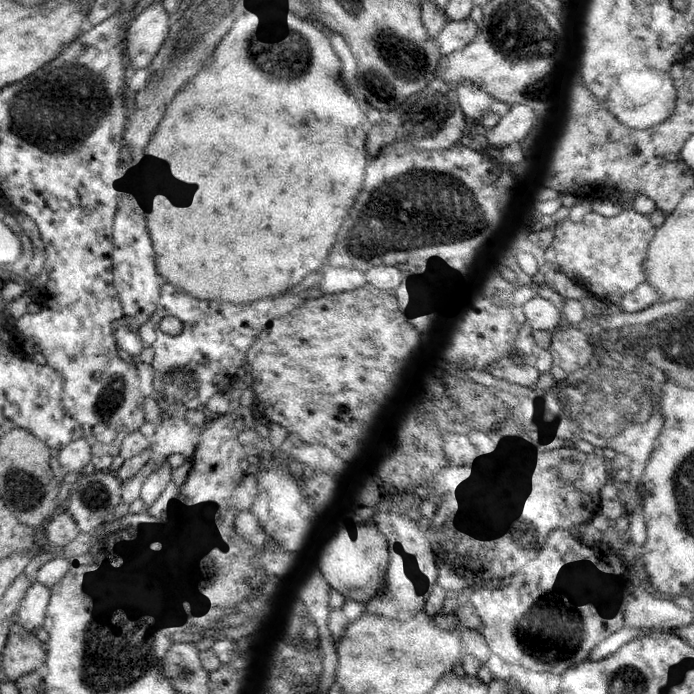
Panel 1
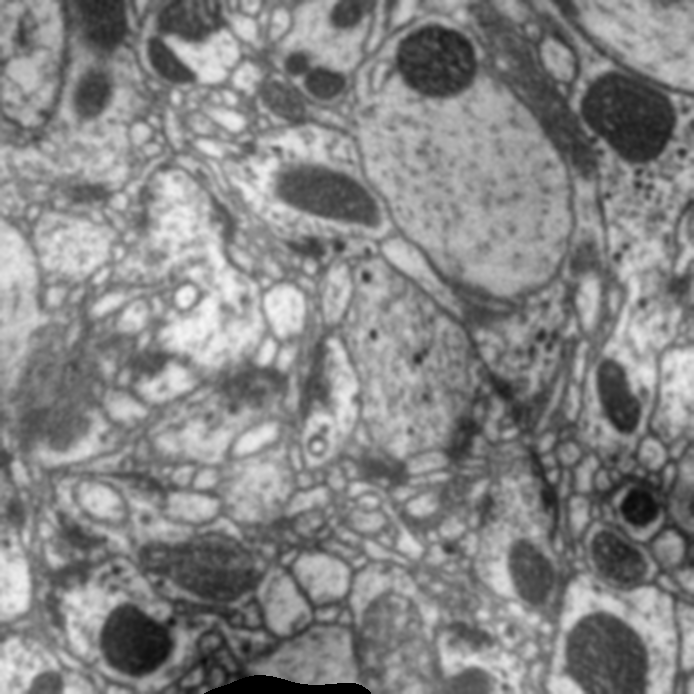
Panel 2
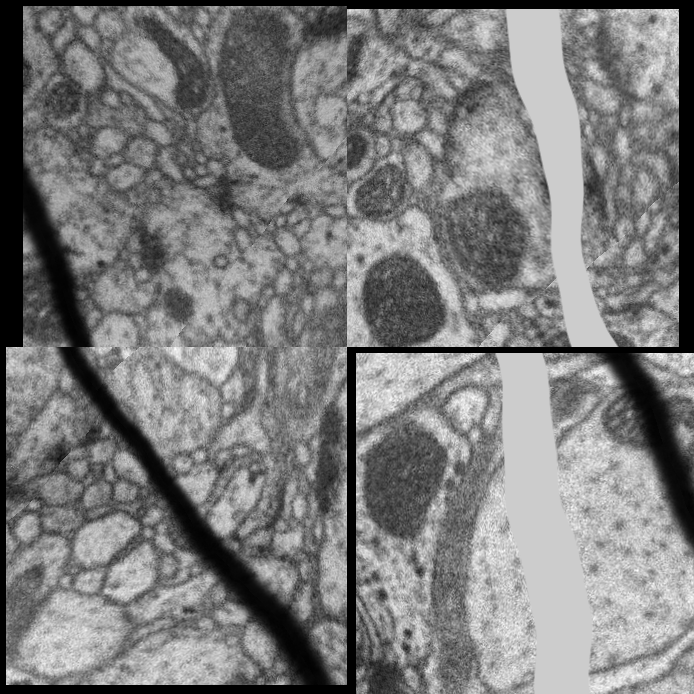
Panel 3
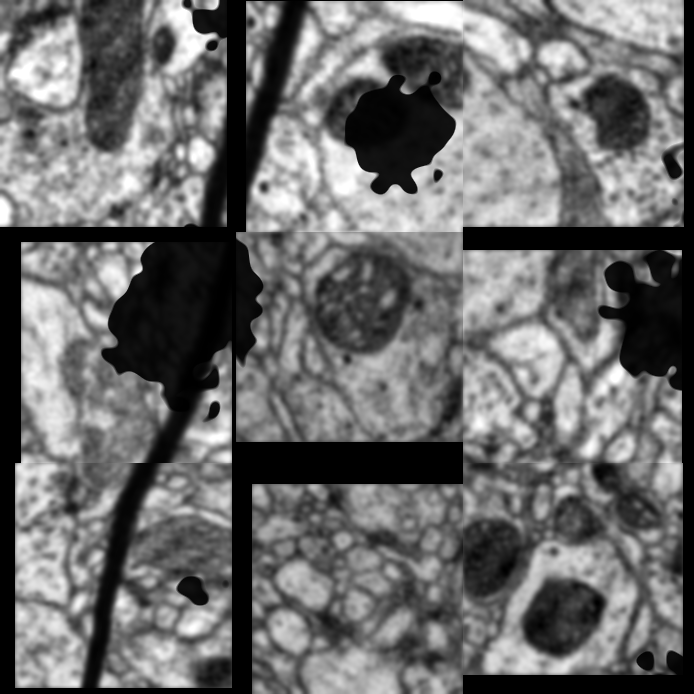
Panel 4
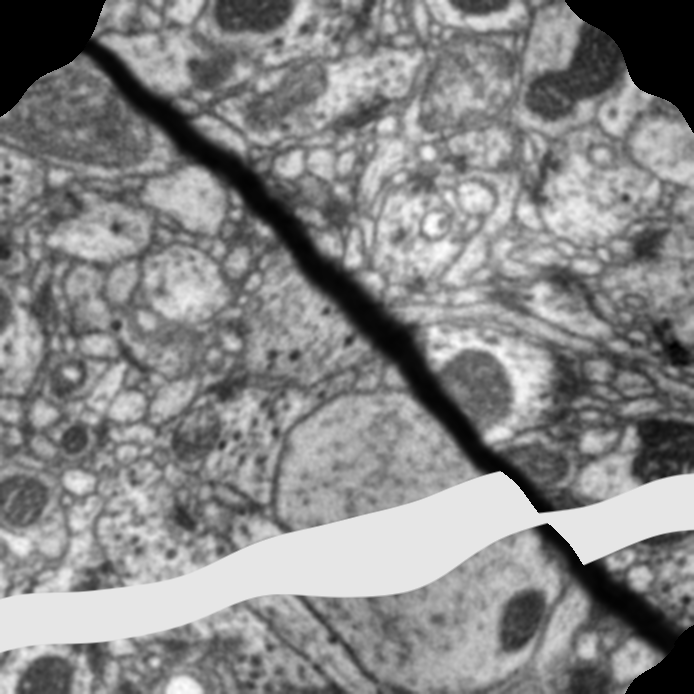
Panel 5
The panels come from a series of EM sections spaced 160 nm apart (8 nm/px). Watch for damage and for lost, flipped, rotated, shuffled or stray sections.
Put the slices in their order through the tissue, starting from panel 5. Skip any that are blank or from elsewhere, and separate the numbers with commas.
5, 1, 2, 3, 4

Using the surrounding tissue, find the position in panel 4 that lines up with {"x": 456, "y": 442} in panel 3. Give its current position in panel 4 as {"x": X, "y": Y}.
{"x": 566, "y": 79}

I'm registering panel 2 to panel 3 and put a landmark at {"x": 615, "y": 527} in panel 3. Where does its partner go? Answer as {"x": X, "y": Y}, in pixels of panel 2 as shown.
{"x": 477, "y": 172}

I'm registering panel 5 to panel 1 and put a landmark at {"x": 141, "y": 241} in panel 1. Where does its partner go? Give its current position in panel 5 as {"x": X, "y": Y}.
{"x": 293, "y": 605}

